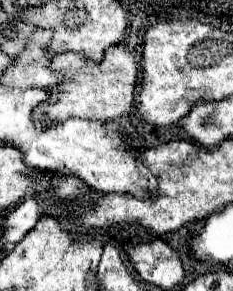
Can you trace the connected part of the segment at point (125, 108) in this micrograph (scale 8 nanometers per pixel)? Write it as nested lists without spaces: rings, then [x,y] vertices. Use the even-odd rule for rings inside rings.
[[[115,45],[107,49],[105,61],[95,63],[83,53],[61,53],[53,59],[55,71],[67,71],[71,73],[71,79],[57,85],[57,93],[51,97],[49,103],[43,103],[35,109],[35,121],[39,115],[43,115],[45,123],[51,121],[63,121],[67,117],[81,117],[81,119],[99,119],[99,121],[111,121],[131,115],[133,109],[133,97],[135,97],[135,79],[137,79],[137,67],[139,59],[135,49]]]

